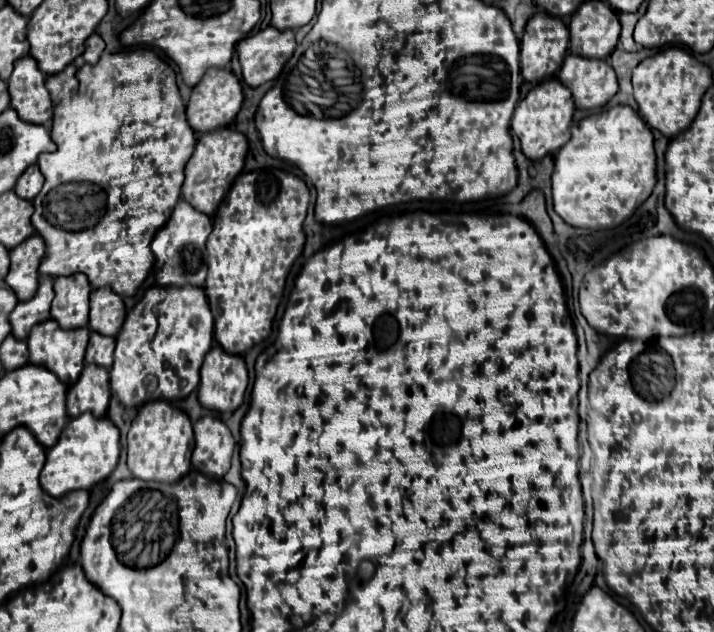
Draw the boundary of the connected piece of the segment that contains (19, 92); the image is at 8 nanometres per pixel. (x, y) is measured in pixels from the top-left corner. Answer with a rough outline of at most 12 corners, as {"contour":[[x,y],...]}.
{"contour":[[32,56],[16,60],[10,106],[26,122],[44,124],[54,106],[46,76]]}

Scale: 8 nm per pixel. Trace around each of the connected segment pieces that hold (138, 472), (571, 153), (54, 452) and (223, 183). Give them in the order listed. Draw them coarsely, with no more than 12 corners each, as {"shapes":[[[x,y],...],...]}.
{"shapes":[[[156,400],[128,432],[134,478],[178,482],[190,470],[192,422]],[[630,106],[580,120],[556,154],[554,210],[616,228],[656,184]],[[84,412],[40,474],[54,498],[90,490],[118,464],[120,430]],[[218,128],[198,138],[182,198],[212,216],[242,172],[248,142]]]}

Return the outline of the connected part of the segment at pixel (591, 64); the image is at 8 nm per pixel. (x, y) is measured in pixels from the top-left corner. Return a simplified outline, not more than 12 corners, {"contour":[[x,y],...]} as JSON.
{"contour":[[568,54],[558,78],[577,109],[600,109],[618,92],[606,60]]}

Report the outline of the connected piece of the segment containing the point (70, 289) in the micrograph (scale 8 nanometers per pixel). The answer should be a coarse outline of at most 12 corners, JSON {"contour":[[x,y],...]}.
{"contour":[[84,274],[54,280],[52,318],[60,328],[88,324]]}

